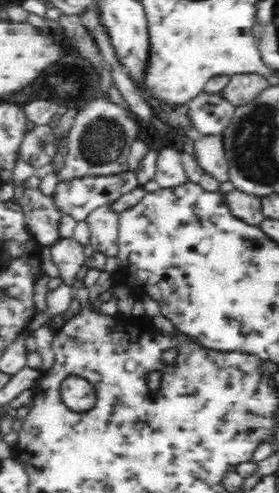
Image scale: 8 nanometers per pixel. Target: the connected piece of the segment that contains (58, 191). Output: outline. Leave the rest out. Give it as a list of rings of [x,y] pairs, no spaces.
[[[128,169],[116,175],[93,175],[60,181],[52,196],[60,211],[68,212],[80,221],[86,220],[99,208],[109,206],[137,185],[136,173]]]

